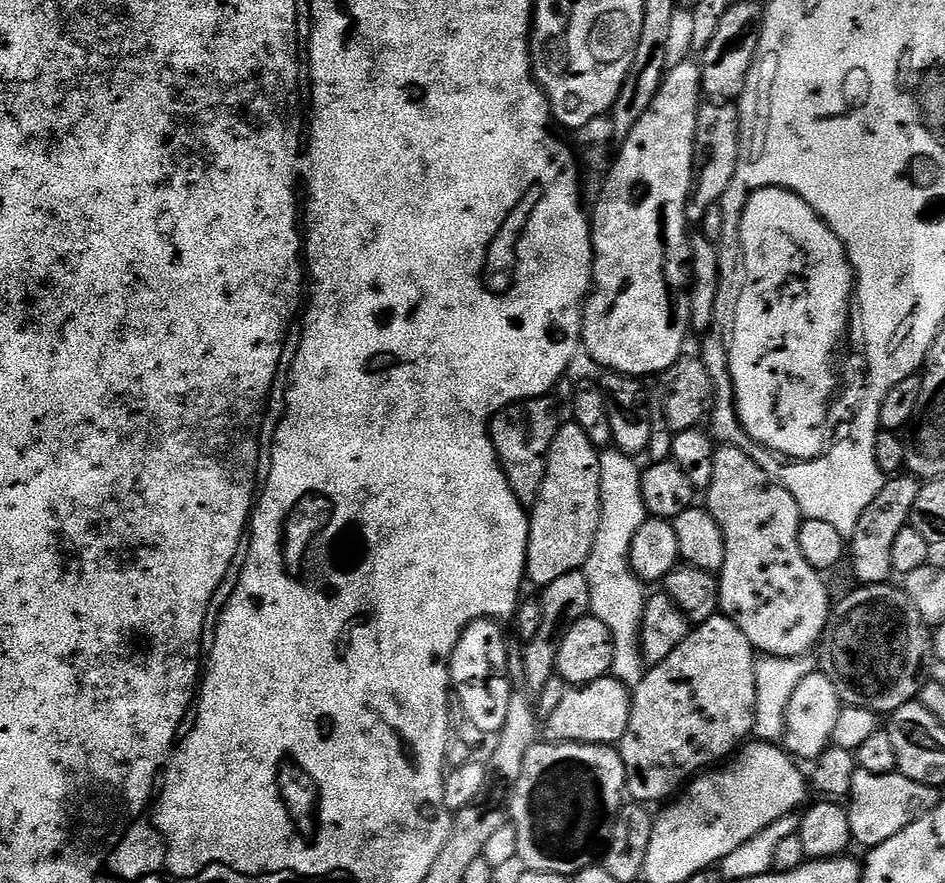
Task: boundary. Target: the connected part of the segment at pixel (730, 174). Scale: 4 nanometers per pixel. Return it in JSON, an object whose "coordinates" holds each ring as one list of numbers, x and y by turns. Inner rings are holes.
{"coordinates":[[732,102,701,103,696,127,696,149,692,159,692,190,686,202,689,225,703,225,706,210,710,210,710,206,719,204,722,194,726,194,726,186,730,186,730,181,734,179,734,170,738,170,739,149,739,107]]}

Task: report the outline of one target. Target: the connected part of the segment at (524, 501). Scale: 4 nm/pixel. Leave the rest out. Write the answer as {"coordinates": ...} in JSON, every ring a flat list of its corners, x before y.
{"coordinates":[[551,395,536,396,533,400,519,400,516,404,510,404,492,418,490,435,492,445,496,447,496,457,500,459,500,465,506,474,506,482,510,482,510,490,514,490,514,498,518,498,518,502,528,510,531,510,538,502,538,494,542,490,542,482,546,478,550,442,554,442,554,434,558,434,562,423,559,410,561,411,557,401]]}

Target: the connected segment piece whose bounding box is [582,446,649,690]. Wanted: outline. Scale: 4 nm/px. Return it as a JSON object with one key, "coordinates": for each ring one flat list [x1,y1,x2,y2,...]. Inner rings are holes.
{"coordinates":[[609,446,600,452,600,525,598,534,594,538,594,546,590,558,582,569,586,582,590,586,590,612,598,618,598,622,606,625,606,630,614,638,614,662,611,676,618,682,627,684,629,689,635,690,642,682,646,665,644,655,640,649,640,631,644,607,648,601,646,585,636,576,630,562,630,542,634,542,634,534,638,534,638,526,649,519,646,506,642,502,642,471,641,465,633,457,622,454,616,447]]}

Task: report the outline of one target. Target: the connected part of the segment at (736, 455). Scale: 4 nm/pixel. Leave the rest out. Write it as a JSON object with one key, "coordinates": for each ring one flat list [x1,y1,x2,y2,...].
{"coordinates":[[720,444,714,454,714,478,706,490,708,513,718,522,726,542,726,562,720,567,720,612,750,642,750,646,764,656,778,656,795,660,817,647,824,638,824,632,832,620,834,596,828,593,825,577,802,555,798,546,798,530,802,523,798,502,783,484,777,484,750,458,729,444]]}

